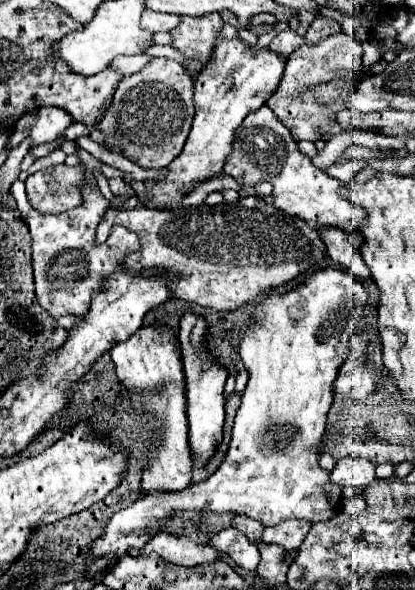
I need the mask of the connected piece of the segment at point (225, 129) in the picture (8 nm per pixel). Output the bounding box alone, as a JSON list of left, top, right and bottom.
[149,39,285,203]

